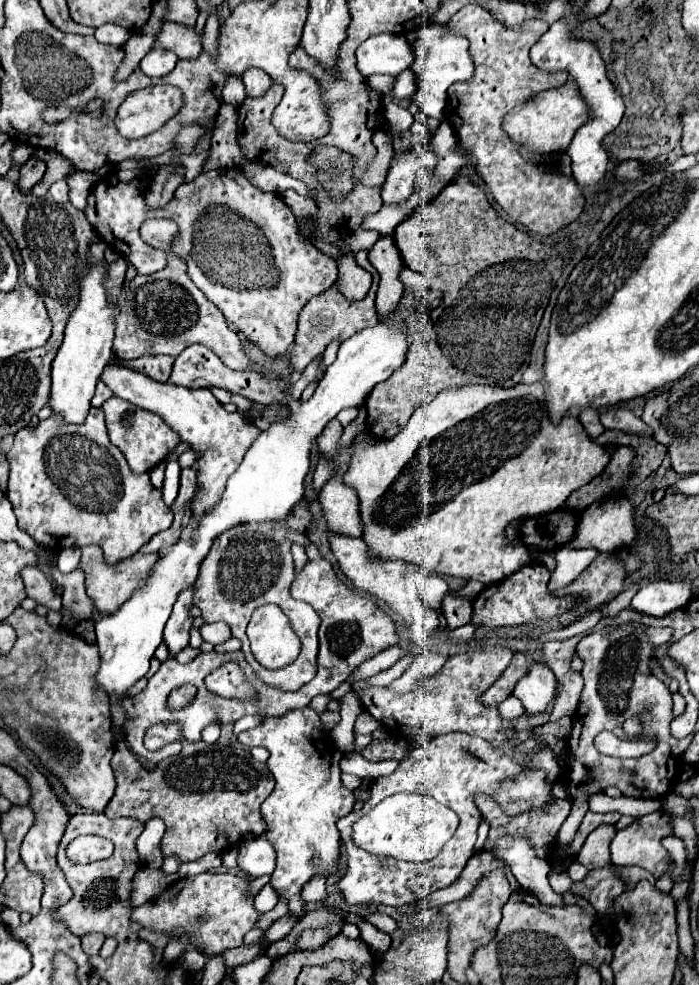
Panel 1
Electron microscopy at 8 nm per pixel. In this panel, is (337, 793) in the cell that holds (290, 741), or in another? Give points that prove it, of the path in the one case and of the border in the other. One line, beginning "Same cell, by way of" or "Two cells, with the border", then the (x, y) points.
Same cell, by way of (315, 803)

